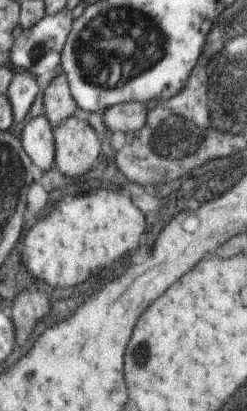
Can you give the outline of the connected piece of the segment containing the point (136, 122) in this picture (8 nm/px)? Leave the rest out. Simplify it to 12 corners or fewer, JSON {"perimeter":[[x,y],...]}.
{"perimeter":[[132,101],[103,115],[108,131],[136,132],[147,121],[146,104]]}

